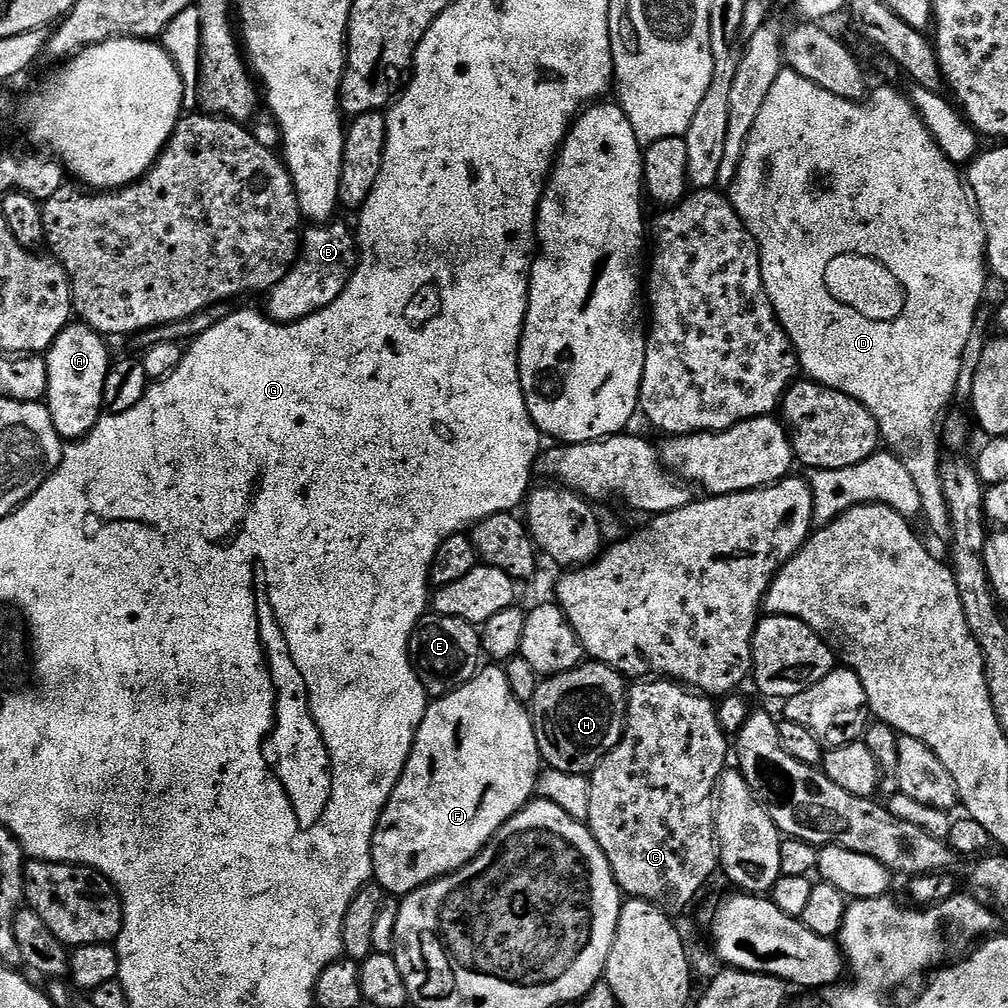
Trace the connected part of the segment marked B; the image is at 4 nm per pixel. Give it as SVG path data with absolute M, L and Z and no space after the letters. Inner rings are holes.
M344 224L312 226L303 233L302 247L296 262L271 292L267 293L266 315L275 324L293 324L334 302L346 290L348 279L356 271L358 240Z

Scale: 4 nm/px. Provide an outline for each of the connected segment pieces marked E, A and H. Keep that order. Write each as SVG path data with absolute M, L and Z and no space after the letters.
M425 614L412 631L408 657L412 659L412 668L429 697L439 698L450 694L470 682L470 678L481 667L482 649L477 625L468 624L462 618Z
M83 322L69 323L46 353L46 407L61 441L79 442L104 412L104 383L110 371L105 337Z
M584 662L568 672L541 679L530 705L541 761L566 774L591 773L599 766L600 759L614 750L624 737L628 690L629 685L621 673L595 662Z

